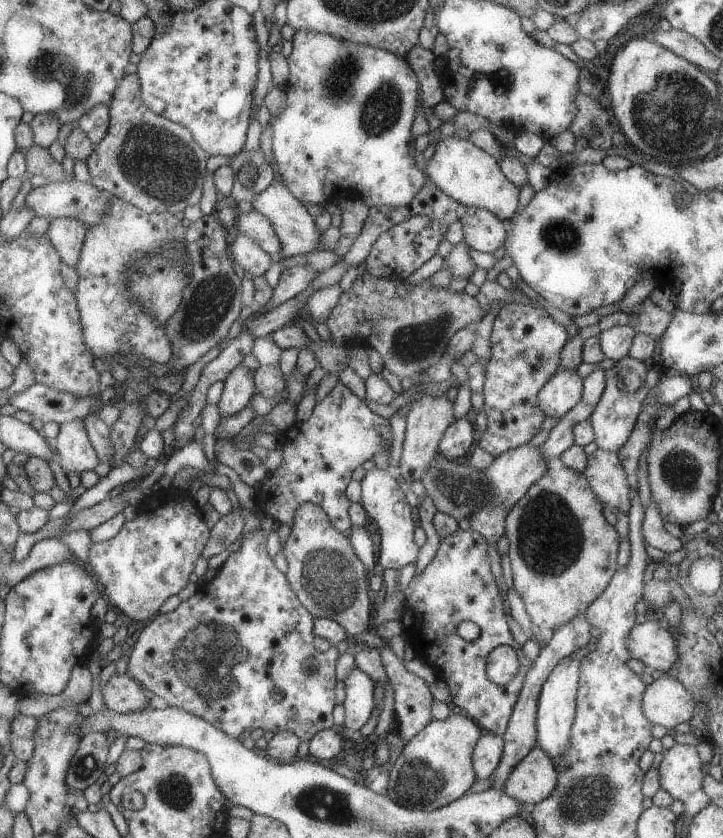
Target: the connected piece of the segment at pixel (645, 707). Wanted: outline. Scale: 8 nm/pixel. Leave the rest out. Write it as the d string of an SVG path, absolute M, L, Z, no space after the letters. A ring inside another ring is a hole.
M662 675L645 686L641 712L652 725L673 728L695 714L693 698L673 677Z

